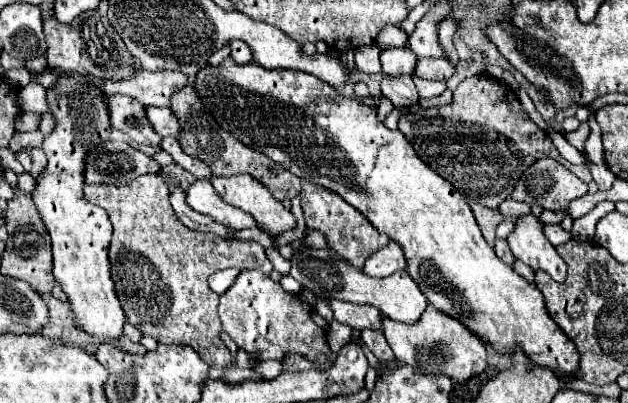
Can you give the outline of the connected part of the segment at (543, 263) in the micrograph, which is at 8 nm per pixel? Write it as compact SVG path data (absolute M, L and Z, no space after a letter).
M530 213L516 221L516 229L508 237L508 245L514 257L530 265L534 271L546 271L558 283L566 281L566 263L544 237L542 221L538 221L536 215Z

